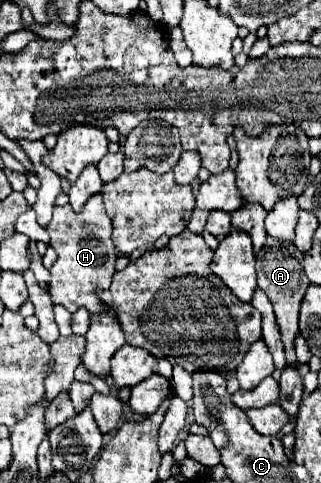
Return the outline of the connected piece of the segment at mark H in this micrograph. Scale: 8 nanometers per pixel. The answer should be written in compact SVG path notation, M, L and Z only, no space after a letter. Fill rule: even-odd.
M99 193L93 195L81 213L75 213L69 207L69 203L63 207L55 207L47 233L51 237L51 247L59 255L55 265L49 269L51 271L49 295L53 303L63 305L71 313L75 313L79 307L85 307L93 315L107 311L105 303L97 297L97 291L111 287L117 251L111 241L111 219L105 213L101 195Z

